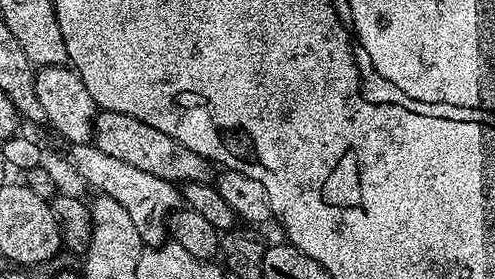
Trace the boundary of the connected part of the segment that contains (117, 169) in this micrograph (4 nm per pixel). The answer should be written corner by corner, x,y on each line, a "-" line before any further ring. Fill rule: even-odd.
91,142
71,144
70,158
74,169
78,169
89,188
93,187
93,192
114,197
114,201
130,213
145,248
159,247
169,238
170,220
182,203
182,191
177,184
154,177
154,173
142,173
142,169
134,169
134,165
126,165
126,161
118,161
118,157
109,157

